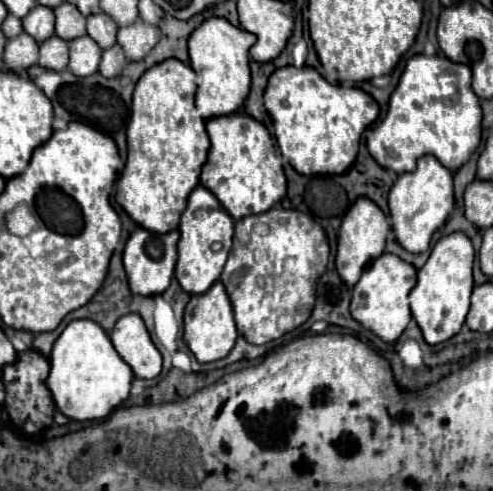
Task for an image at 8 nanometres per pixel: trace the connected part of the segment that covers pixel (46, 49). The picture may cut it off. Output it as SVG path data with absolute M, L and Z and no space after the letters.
M55 35L47 41L43 41L41 49L39 49L39 65L45 69L53 69L53 71L65 71L67 59L69 59L67 47L69 47L69 43Z

